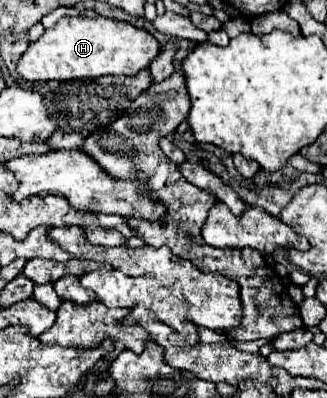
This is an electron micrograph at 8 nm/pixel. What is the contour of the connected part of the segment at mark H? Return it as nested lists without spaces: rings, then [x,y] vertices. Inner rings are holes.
[[[63,17],[53,29],[29,45],[19,57],[17,73],[27,81],[69,81],[69,79],[93,79],[101,75],[135,75],[145,69],[159,53],[157,39],[127,21],[115,21],[107,17]]]

